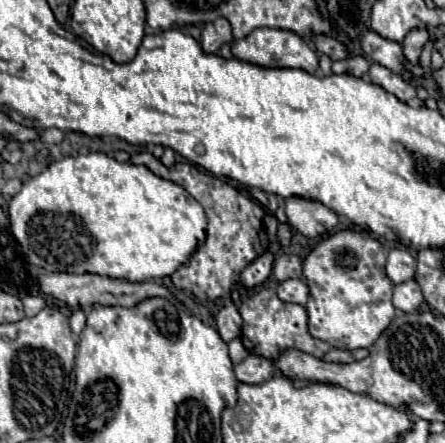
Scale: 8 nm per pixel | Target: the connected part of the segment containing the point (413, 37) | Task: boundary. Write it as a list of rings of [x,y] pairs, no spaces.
[[[412,30],[412,32],[404,38],[404,42],[402,42],[404,54],[406,54],[406,58],[408,58],[414,66],[420,64],[420,54],[422,54],[422,48],[424,48],[426,42],[428,42],[428,32],[426,32],[426,30]]]

